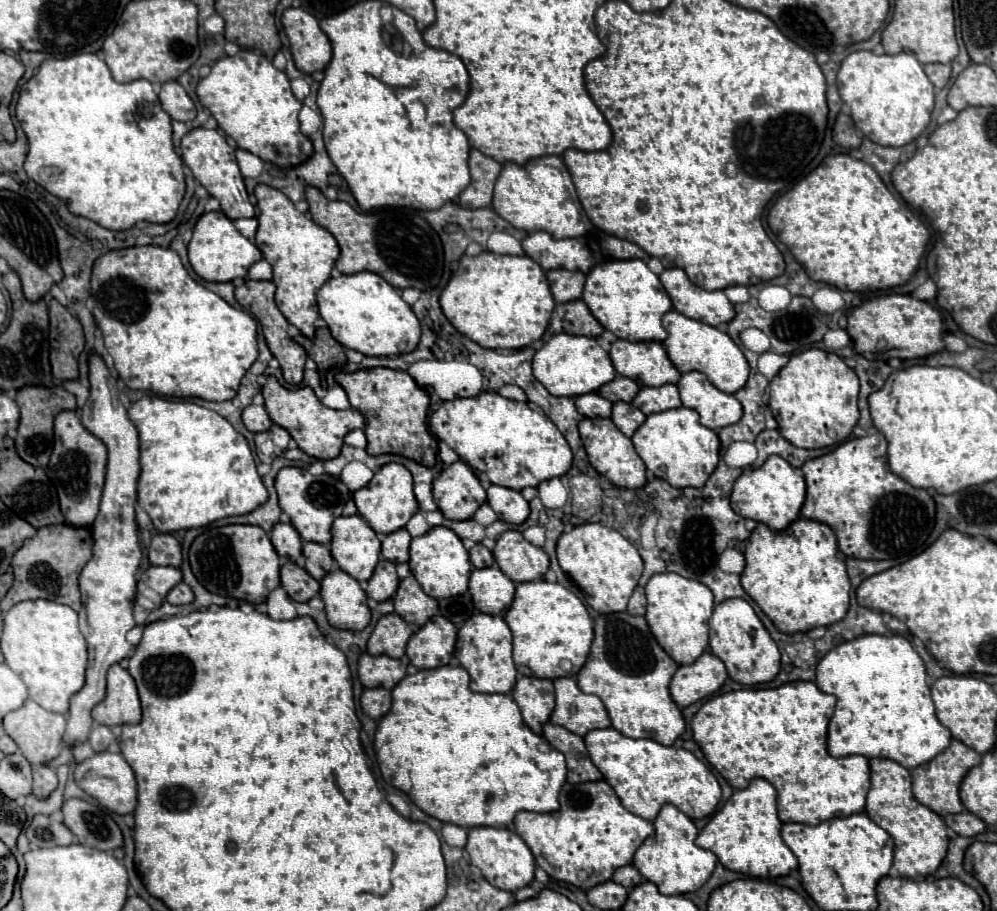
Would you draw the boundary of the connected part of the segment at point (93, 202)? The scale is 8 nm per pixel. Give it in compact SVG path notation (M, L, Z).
M81 52L81 54L73 54L73 56L63 58L48 57L39 66L39 72L21 88L19 102L17 102L17 120L21 122L21 128L29 138L29 154L27 154L27 160L25 160L27 176L31 180L35 180L39 186L43 186L47 192L65 200L67 208L73 214L85 216L85 218L89 218L89 220L93 220L93 222L97 222L97 224L101 224L103 228L109 228L109 230L129 230L131 226L135 226L141 220L155 222L155 224L167 224L175 218L177 208L179 208L179 204L183 200L183 194L185 194L183 160L175 152L175 146L173 146L171 116L167 112L163 112L161 102L159 102L159 98L157 98L149 80L133 80L133 82L127 82L127 84L115 82L111 72L109 72L109 66L97 53Z

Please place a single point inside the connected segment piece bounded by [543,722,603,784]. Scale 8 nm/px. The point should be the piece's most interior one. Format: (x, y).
(581, 769)

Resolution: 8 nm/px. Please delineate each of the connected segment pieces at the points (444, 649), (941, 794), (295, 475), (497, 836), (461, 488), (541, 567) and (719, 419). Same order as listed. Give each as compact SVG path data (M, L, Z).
M433 616L429 624L421 626L421 630L409 638L407 644L409 662L419 670L445 666L453 658L455 642L457 626L443 616Z
M951 740L951 744L939 756L935 756L931 762L911 770L915 798L921 804L925 804L927 808L931 808L933 812L937 812L939 816L963 812L963 804L961 804L961 798L959 798L959 786L961 786L965 774L977 764L981 764L981 754L977 754L973 748L965 746L959 740Z
M283 468L275 478L275 488L279 494L281 510L291 518L291 524L297 528L303 540L329 544L331 542L331 524L341 516L345 502L351 498L349 488L335 476L323 474L313 476L303 468Z
M489 826L471 828L465 850L469 854L471 864L481 870L481 874L489 880L489 884L493 884L501 890L515 892L519 888L529 886L535 878L535 858L531 854L531 850L527 848L527 844L513 830L489 828Z
M457 460L433 480L433 498L445 518L469 520L485 504L485 490L475 472Z
M507 530L497 538L493 556L497 566L517 584L541 580L549 570L549 556L545 550L529 544L517 530Z
M685 372L677 382L681 402L685 408L693 408L701 416L701 424L713 430L725 428L741 420L743 408L733 394L717 390L705 374Z

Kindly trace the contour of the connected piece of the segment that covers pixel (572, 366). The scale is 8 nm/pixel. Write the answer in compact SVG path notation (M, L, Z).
M555 334L541 350L533 356L533 376L553 394L577 398L587 392L597 392L603 384L615 378L615 368L611 358L595 338Z

